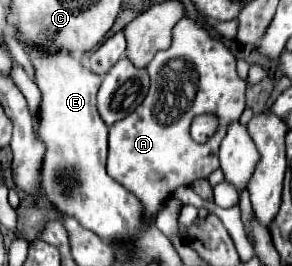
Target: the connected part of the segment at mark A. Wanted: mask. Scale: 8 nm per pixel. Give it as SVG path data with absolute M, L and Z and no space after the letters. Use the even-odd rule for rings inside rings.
M183 18L173 28L173 44L161 50L147 66L151 76L151 88L143 104L123 120L109 128L109 158L107 172L123 184L131 194L135 194L149 214L159 210L159 204L173 194L177 186L189 186L193 180L207 178L219 168L219 144L225 136L229 122L237 120L245 108L245 80L239 78L235 70L235 56L223 44L221 38L211 34L199 20ZM199 114L213 114L219 120L217 132L207 140L207 144L193 142L189 134L191 120Z

